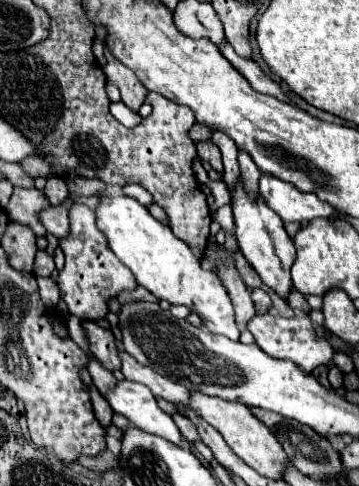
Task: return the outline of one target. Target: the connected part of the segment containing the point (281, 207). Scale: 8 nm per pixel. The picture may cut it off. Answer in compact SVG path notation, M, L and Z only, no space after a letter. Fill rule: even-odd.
M274 175L260 177L260 195L284 223L312 221L316 217L326 217L334 221L342 215L342 211L330 207L330 203L322 203L314 193L298 191L292 183L286 183Z

